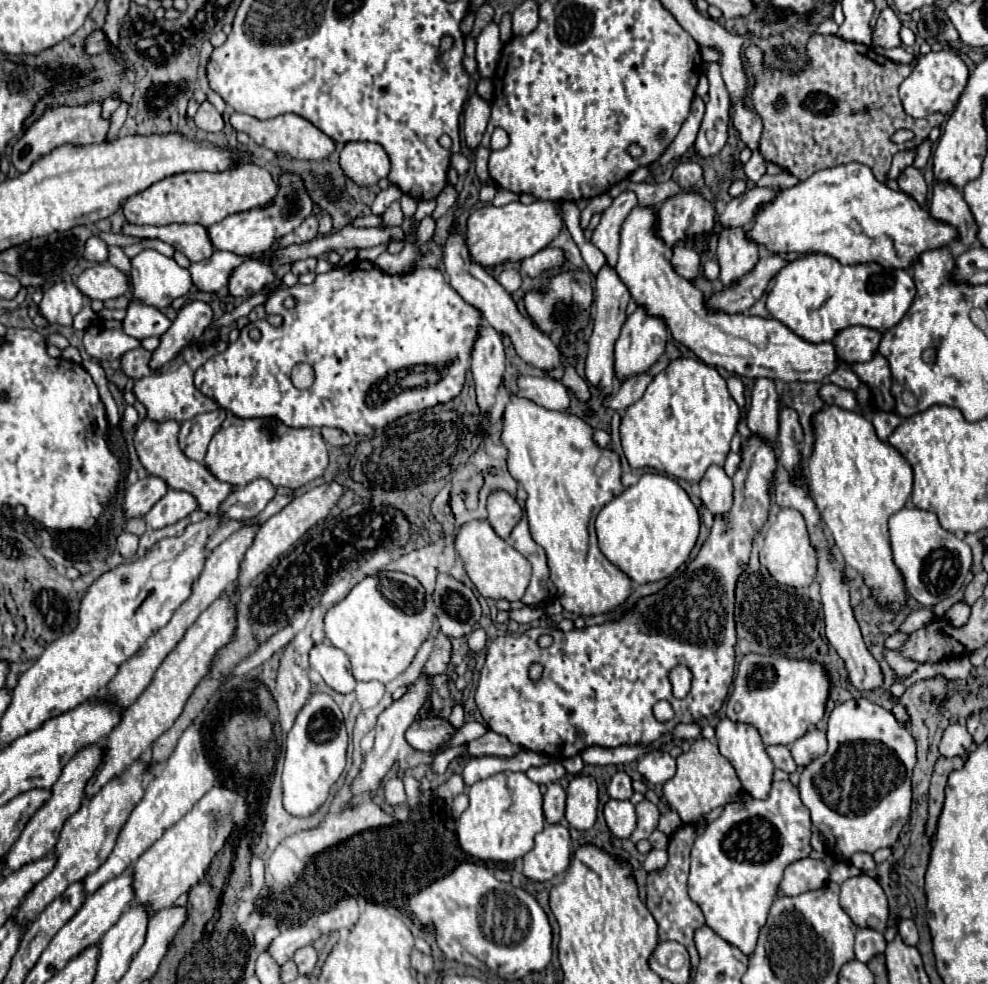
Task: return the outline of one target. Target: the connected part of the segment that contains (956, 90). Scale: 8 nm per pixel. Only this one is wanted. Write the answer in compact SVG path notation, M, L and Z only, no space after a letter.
M931 51L927 55L919 55L917 67L901 83L899 95L901 95L905 111L911 117L927 117L927 115L937 113L937 111L947 115L955 109L955 103L959 101L959 95L963 93L967 79L969 79L969 69L959 55L955 55L951 51L937 51L937 53Z

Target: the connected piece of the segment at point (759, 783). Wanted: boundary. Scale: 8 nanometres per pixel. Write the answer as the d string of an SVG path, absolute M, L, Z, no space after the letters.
M723 717L717 727L715 727L715 737L717 737L717 745L721 755L735 767L743 789L755 797L755 799L765 799L769 789L771 789L771 777L773 777L773 763L771 757L765 751L765 745L759 737L759 731L753 725L747 723L735 723L727 717Z

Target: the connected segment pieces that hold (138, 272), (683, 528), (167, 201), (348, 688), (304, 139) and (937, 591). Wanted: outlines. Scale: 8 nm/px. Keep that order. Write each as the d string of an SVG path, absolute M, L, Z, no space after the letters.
M153 249L141 251L131 259L131 265L133 299L157 309L169 307L173 299L185 295L193 285L187 269Z
M645 473L635 485L627 487L621 495L617 495L611 503L607 503L599 511L595 529L597 529L599 549L603 551L603 555L615 567L619 567L631 581L645 585L669 577L689 559L699 535L699 513L693 501L689 499L689 495L685 493L685 489L681 489L677 481L659 473Z
M241 163L223 173L179 173L153 183L143 193L129 197L123 203L123 213L133 225L167 225L167 223L199 223L209 227L225 217L273 203L279 187L269 171L255 163Z
M327 643L315 645L309 655L311 669L321 673L323 681L337 693L351 693L355 689L355 679L351 675L351 665L347 655Z
M233 113L231 115L231 125L235 131L245 131L257 145L263 145L279 155L291 155L295 159L307 159L307 161L317 161L317 159L325 159L335 151L335 143L331 137L327 137L321 129L317 129L311 121L295 115L295 113L287 113L287 115L279 115L275 119L255 119L251 115L245 113Z
M905 507L889 519L889 533L895 565L903 573L907 591L921 605L933 607L963 587L971 571L971 549L965 541L945 531L935 513Z

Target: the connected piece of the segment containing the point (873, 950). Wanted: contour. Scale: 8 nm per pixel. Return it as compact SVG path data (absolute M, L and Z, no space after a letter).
M859 929L855 935L855 959L867 963L871 957L885 951L885 937L875 929Z

